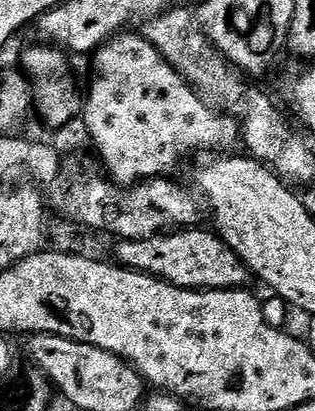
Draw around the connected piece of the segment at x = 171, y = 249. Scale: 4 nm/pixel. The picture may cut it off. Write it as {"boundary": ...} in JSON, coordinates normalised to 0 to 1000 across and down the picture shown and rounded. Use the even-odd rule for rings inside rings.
{"boundary":[[[606,555],[597,560],[559,560],[524,569],[489,569],[479,579],[448,579],[444,584],[378,586],[371,635],[397,647],[403,657],[441,657],[448,667],[483,667],[492,676],[514,679],[517,686],[543,686],[552,696],[568,696],[587,706],[762,706],[784,693],[781,684],[797,684],[800,669],[781,655],[781,645],[724,603],[711,582],[695,579],[689,567],[663,557]]]}

